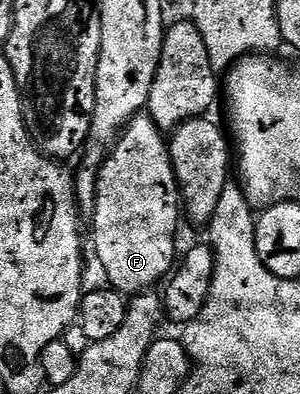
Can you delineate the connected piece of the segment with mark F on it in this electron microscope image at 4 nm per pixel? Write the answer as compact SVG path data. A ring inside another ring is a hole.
M150 117L132 118L119 135L118 142L103 159L98 172L93 221L95 221L95 254L99 257L99 266L103 269L104 276L111 281L108 282L110 289L118 290L124 296L150 291L159 281L162 283L172 273L177 262L175 233L179 230L179 218L181 222L181 199L179 181L175 179L175 169L171 167L168 139L155 129Z

